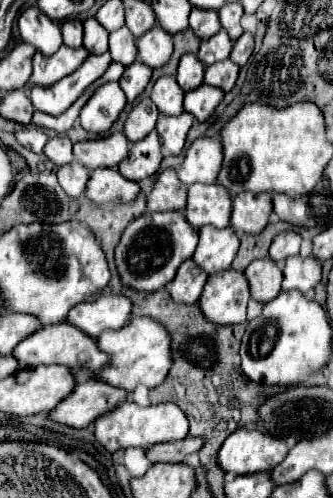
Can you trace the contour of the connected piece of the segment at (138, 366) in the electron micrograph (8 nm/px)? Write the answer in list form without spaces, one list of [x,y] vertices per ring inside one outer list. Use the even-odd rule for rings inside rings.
[[[149,316],[133,318],[119,330],[103,332],[97,338],[97,344],[103,352],[107,352],[111,356],[111,362],[107,364],[107,368],[99,370],[97,374],[95,372],[89,372],[89,374],[93,374],[95,378],[99,378],[107,384],[113,384],[117,388],[125,388],[129,392],[133,392],[137,388],[137,384],[145,384],[147,388],[159,386],[167,378],[167,374],[173,366],[171,334],[163,324],[159,324],[157,320],[151,320]]]

